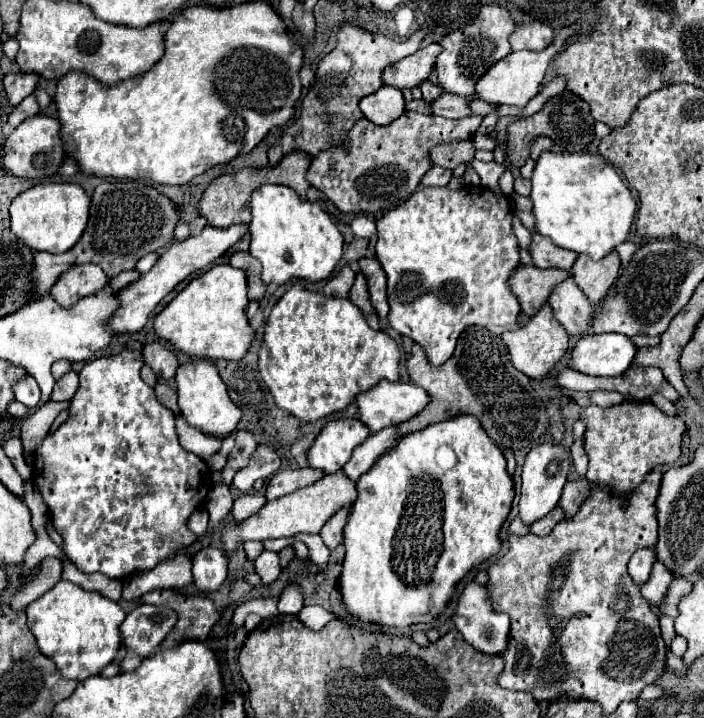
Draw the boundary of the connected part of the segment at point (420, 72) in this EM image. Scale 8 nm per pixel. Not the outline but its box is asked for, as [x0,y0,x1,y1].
[382,44,442,88]

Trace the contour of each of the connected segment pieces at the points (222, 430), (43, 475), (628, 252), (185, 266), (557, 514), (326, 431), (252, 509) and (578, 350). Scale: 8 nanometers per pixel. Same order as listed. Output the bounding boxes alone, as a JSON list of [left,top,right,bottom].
[[176,360,242,440],[32,348,212,580],[616,242,640,264],[106,224,246,334],[530,508,564,536],[308,418,370,474],[232,492,266,522],[568,334,636,376]]

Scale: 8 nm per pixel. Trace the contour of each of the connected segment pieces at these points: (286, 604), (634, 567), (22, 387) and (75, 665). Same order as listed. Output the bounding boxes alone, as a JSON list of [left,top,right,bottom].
[[278,586,302,614],[628,548,654,584],[14,376,40,408],[26,580,126,680]]

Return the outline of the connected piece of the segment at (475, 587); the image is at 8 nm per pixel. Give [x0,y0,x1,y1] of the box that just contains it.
[452,582,510,654]

